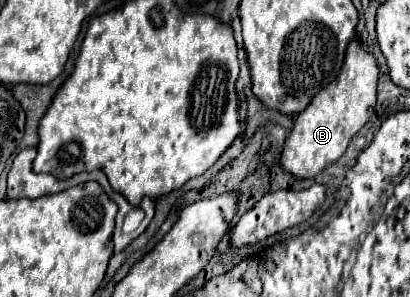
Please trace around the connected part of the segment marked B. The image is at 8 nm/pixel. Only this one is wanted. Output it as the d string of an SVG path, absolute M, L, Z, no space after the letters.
M352 39L346 49L344 65L336 81L328 83L310 105L296 115L294 127L286 137L280 163L298 179L318 175L326 165L332 165L346 151L350 139L366 125L376 105L376 83L378 83L378 63L376 57L360 43Z

